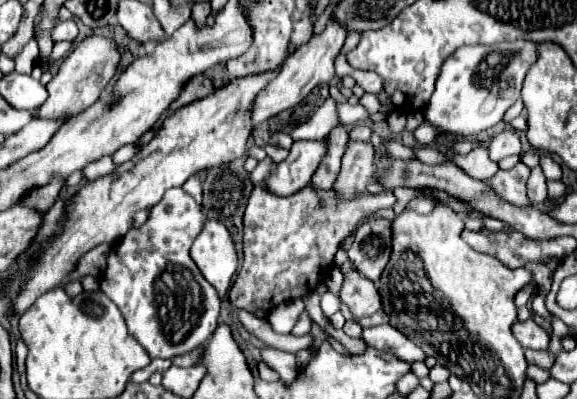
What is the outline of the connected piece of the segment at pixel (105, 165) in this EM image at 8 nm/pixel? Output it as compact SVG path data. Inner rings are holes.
M102 156L100 160L88 164L85 169L83 169L85 175L92 174L88 178L100 178L100 176L106 176L114 170L114 164L112 164L112 158L110 156ZM88 172L88 174L86 174Z

